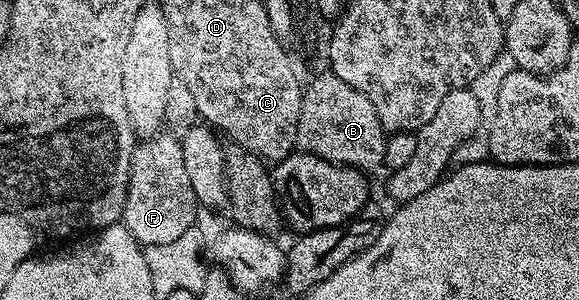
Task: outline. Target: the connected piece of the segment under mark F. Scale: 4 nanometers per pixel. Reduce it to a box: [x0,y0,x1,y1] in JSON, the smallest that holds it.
[122,136,200,247]

